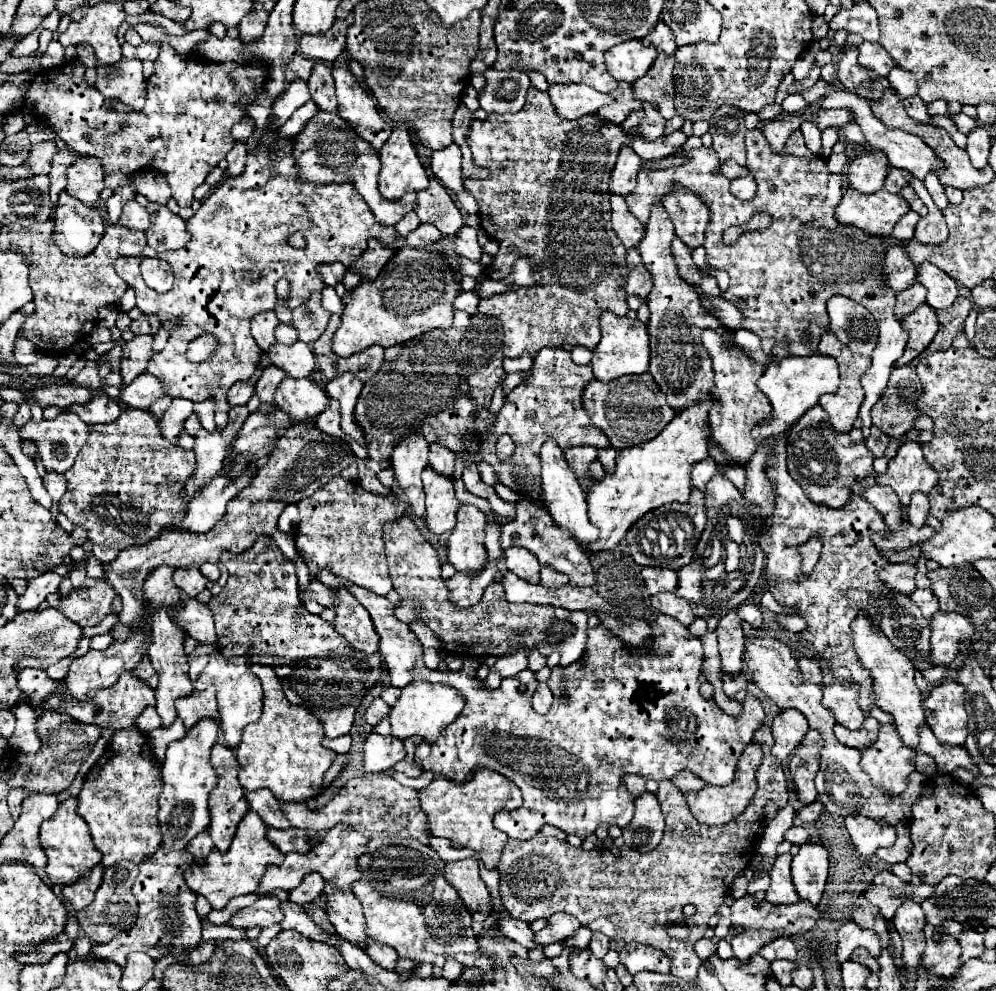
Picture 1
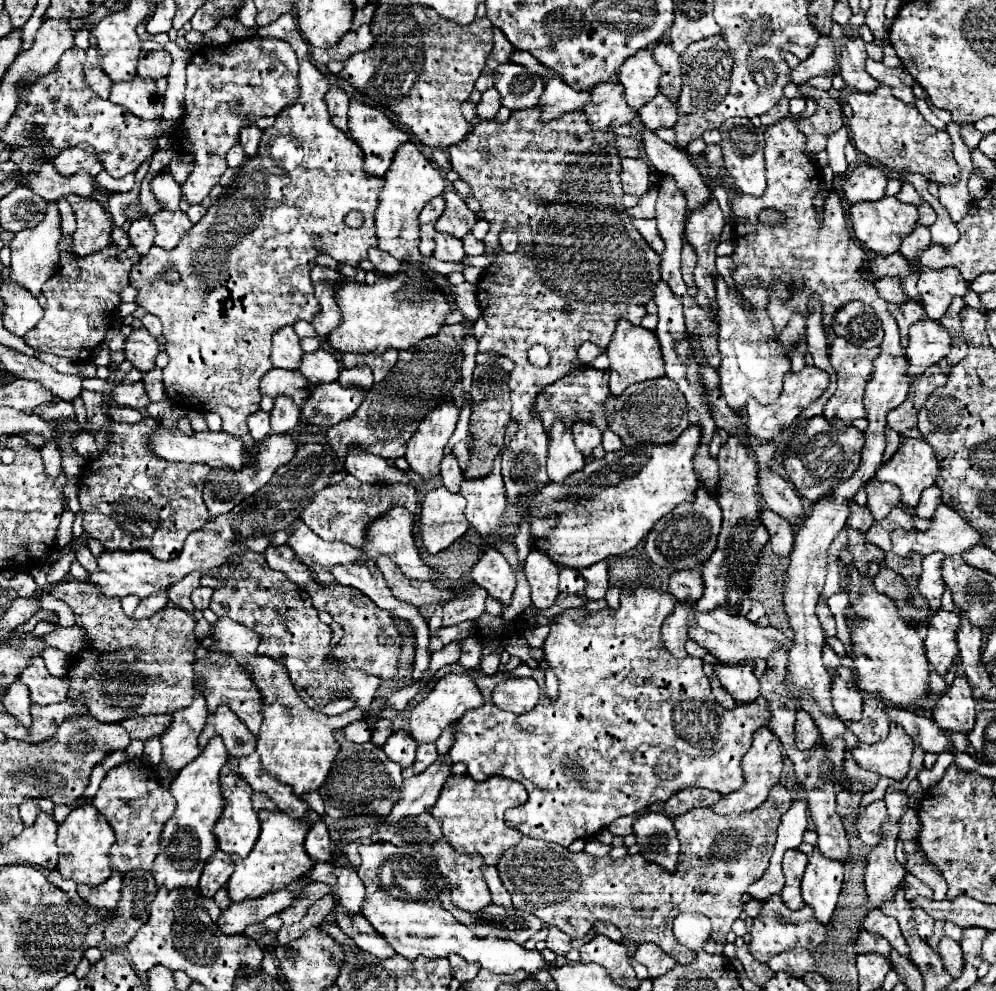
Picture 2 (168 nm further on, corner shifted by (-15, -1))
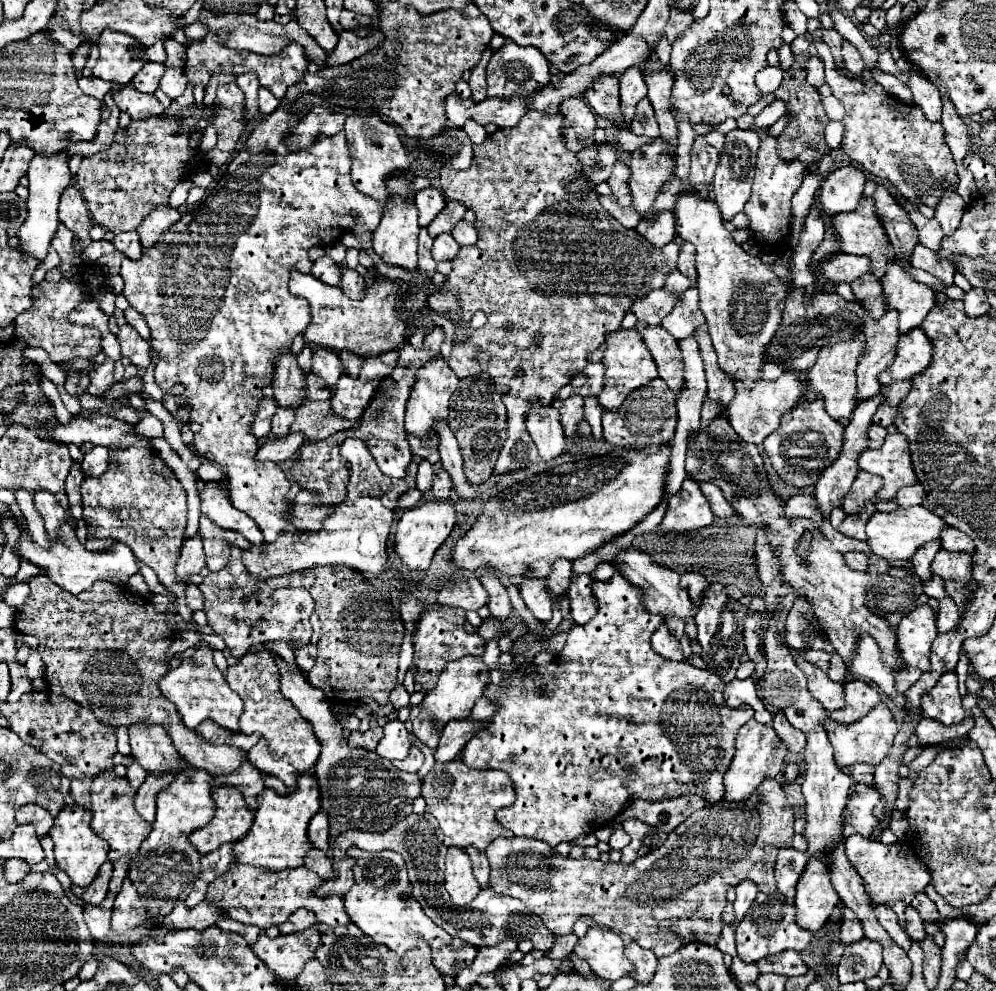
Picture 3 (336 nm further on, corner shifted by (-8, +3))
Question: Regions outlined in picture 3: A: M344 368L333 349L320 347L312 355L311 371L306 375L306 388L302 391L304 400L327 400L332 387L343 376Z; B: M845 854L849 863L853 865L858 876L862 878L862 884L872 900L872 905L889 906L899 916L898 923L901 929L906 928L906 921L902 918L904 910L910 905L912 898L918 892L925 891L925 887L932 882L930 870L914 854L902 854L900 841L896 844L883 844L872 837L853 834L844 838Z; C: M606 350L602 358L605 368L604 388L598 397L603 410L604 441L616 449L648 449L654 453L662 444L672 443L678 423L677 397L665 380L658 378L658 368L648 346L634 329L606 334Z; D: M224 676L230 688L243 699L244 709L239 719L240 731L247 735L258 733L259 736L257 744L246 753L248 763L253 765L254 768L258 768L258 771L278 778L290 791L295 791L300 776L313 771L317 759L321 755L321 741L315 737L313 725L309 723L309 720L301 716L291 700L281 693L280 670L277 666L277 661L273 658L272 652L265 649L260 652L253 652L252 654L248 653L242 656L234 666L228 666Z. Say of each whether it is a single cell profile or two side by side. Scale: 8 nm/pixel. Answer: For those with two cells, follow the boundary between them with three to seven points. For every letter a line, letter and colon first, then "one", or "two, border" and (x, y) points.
A: two, border (310, 373), (313, 373), (331, 387)
B: one
C: two, border (657, 377), (651, 379), (643, 386), (633, 389), (615, 409), (604, 409)
D: one

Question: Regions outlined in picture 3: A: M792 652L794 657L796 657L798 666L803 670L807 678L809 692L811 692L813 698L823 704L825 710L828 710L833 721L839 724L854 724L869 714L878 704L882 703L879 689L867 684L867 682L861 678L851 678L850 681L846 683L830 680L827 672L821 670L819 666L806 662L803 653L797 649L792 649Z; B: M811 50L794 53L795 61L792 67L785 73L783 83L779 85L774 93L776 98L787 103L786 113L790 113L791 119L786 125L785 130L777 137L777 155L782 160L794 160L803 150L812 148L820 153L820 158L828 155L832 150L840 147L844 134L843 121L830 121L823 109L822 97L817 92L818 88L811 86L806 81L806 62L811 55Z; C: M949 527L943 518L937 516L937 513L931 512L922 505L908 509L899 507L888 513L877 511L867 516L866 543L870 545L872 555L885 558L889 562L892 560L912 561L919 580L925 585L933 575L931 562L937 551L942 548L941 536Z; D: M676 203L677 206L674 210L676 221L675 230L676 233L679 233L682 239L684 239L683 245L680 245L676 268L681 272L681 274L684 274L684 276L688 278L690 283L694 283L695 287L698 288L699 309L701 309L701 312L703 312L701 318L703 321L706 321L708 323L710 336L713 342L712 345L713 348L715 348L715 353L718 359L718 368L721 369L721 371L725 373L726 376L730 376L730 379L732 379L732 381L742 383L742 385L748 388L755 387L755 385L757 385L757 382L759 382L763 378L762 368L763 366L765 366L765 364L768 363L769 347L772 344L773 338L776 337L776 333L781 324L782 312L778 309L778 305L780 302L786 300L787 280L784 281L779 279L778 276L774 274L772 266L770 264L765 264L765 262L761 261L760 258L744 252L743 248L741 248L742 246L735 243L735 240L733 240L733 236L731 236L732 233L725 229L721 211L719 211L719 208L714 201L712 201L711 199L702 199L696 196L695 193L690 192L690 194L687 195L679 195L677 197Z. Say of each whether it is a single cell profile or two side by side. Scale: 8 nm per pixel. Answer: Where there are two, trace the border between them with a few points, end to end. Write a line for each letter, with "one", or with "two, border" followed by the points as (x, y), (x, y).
A: two, border (845, 683), (843, 686), (844, 705), (830, 713)
B: two, border (830, 121), (825, 126), (823, 136), (824, 142), (831, 150)
C: two, border (939, 543), (926, 543), (912, 556), (912, 560)
D: two, border (684, 241), (688, 241), (695, 250), (693, 256), (697, 276), (695, 284)

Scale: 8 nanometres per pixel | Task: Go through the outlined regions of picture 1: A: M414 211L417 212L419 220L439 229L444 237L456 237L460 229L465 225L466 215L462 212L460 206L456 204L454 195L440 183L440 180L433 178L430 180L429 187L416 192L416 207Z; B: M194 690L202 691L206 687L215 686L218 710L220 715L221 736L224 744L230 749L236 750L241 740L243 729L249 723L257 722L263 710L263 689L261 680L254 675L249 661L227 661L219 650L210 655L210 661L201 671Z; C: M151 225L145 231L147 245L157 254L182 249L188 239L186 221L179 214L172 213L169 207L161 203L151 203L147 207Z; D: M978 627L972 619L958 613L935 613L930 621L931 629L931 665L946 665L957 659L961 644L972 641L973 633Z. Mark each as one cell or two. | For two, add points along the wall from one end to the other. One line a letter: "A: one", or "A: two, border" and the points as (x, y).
A: one
B: one
C: one
D: one

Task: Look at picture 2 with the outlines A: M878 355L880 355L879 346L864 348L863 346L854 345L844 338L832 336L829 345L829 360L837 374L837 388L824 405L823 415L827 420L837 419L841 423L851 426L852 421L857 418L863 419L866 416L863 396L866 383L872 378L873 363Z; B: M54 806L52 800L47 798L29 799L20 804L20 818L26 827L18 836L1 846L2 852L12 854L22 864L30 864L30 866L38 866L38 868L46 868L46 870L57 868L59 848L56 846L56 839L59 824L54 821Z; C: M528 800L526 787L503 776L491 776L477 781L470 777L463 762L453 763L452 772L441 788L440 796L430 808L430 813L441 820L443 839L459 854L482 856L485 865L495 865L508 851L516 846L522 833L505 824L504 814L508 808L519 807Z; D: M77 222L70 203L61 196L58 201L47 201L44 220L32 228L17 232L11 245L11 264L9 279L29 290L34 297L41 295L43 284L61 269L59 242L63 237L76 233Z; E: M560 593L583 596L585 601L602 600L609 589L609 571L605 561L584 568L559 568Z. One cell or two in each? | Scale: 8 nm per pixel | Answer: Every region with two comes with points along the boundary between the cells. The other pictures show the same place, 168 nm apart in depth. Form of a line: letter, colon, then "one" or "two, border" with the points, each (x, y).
A: one
B: two, border (52, 815), (42, 812), (26, 827)
C: one
D: two, border (57, 201), (56, 205), (60, 215), (60, 231), (63, 236)
E: two, border (578, 569), (577, 571), (585, 581), (582, 595)

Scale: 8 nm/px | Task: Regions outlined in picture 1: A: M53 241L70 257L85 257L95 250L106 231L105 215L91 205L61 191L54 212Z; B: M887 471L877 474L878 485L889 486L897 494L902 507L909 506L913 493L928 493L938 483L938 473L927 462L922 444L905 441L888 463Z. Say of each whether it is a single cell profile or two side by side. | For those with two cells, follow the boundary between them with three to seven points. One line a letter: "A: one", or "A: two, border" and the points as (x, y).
A: one
B: one

